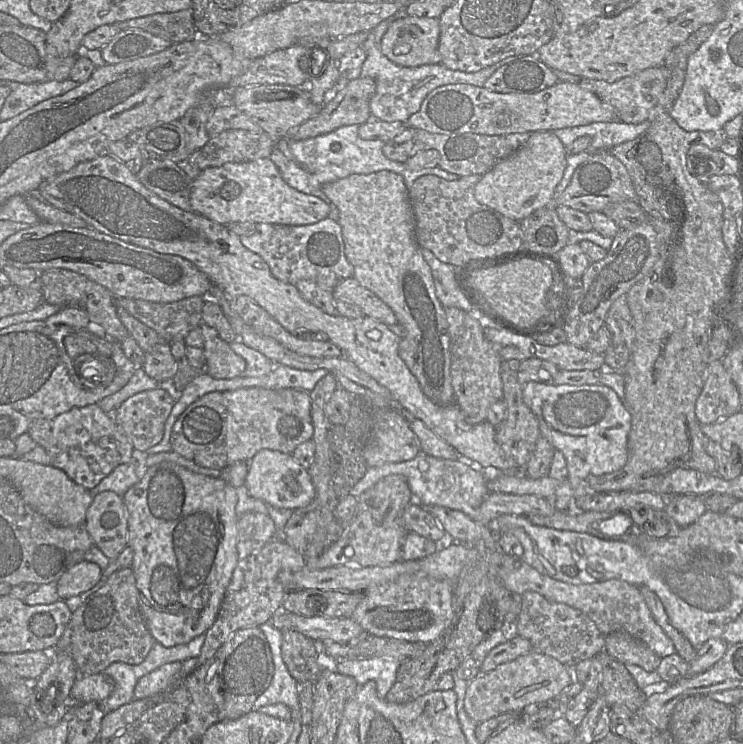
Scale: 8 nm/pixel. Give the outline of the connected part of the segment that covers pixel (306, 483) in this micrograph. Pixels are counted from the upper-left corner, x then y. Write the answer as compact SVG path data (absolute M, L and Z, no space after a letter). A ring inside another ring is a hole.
M264 449L249 463L245 486L252 497L279 509L296 510L307 506L315 497L315 486L306 468L291 454Z

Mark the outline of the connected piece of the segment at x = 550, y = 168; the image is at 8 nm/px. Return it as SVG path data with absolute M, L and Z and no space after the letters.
M553 131L533 132L528 141L481 176L474 197L506 218L520 222L534 211L554 203L554 192L567 163L567 147Z

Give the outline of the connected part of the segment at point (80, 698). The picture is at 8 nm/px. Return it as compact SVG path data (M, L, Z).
M103 672L78 675L71 687L70 696L77 703L100 703L112 693L114 687L113 679Z

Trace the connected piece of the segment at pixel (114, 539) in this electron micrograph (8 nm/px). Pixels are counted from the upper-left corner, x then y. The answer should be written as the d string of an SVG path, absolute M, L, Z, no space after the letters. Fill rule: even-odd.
M104 491L93 497L83 522L98 547L110 560L116 560L127 546L128 516L123 498Z

